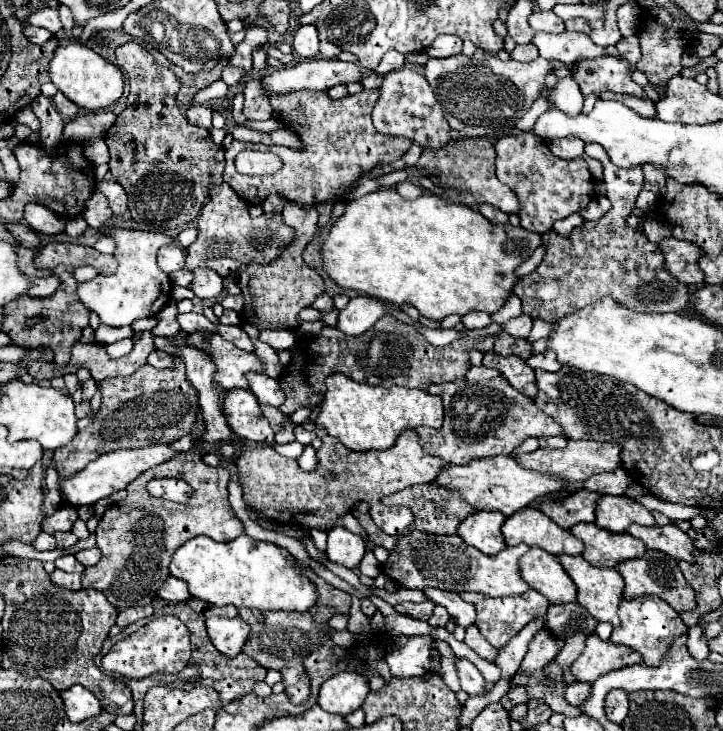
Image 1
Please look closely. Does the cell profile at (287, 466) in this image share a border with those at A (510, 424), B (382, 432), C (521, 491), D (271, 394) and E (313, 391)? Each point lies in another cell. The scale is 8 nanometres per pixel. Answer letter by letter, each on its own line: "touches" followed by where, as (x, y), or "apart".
A: touches (424, 449)
B: touches (368, 449)
C: touches (439, 472)
D: apart
E: apart

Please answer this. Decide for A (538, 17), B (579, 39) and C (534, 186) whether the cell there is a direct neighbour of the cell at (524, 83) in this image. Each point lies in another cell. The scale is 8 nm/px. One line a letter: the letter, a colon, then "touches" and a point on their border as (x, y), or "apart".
A: apart
B: touches (552, 60)
C: touches (502, 136)

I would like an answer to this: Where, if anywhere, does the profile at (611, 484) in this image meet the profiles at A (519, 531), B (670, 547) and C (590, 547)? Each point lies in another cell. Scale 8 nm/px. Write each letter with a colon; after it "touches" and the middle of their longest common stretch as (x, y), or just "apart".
A: apart
B: apart
C: apart

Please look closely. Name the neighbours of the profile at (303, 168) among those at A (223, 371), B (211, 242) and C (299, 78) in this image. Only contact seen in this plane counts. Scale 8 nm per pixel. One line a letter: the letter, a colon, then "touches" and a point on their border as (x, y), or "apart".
A: apart
B: touches (237, 193)
C: touches (297, 90)

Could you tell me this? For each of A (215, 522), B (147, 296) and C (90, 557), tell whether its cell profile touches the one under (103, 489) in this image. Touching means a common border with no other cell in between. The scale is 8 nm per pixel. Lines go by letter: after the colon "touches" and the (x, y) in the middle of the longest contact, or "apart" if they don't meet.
A: touches (150, 469)
B: apart
C: apart

